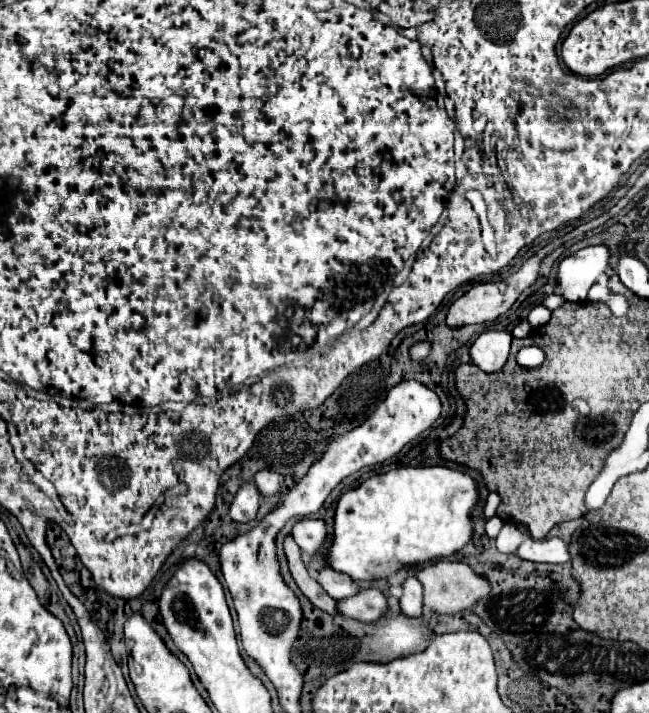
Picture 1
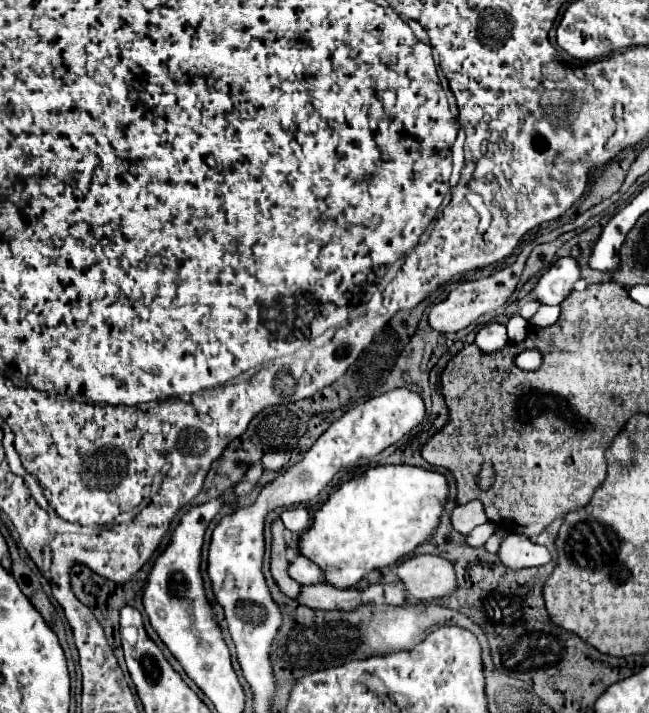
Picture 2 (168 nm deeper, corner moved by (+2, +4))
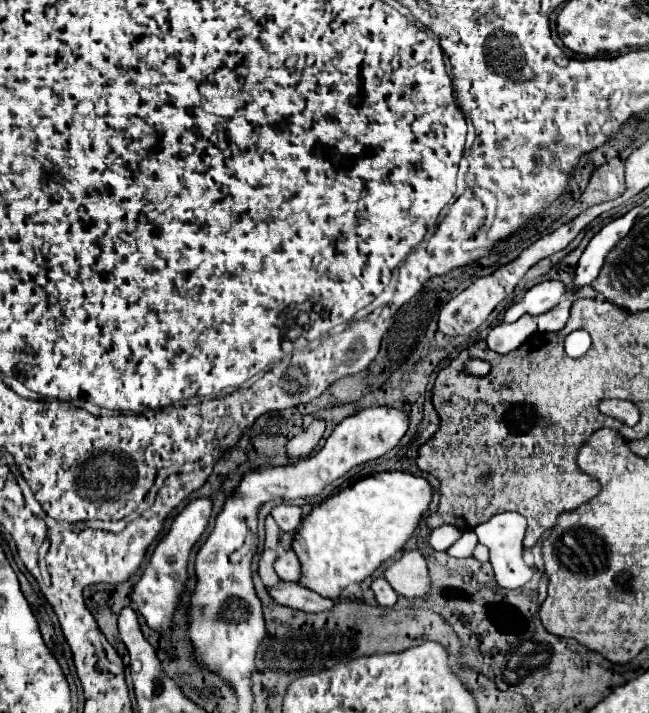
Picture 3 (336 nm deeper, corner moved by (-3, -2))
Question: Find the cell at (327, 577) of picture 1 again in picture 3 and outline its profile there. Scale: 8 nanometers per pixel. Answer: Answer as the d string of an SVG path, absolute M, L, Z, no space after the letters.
M288 550L284 556L280 556L280 558L276 560L274 568L276 568L278 576L280 576L282 580L286 580L286 582L300 582L300 578L302 578L300 560L298 560L298 556L296 556L292 550Z

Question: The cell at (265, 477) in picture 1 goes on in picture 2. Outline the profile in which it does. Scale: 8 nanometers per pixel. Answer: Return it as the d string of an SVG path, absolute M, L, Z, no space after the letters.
M291 450L267 452L267 454L263 456L263 464L265 464L265 468L269 468L269 470L281 470L281 468L289 462L289 456L291 456Z

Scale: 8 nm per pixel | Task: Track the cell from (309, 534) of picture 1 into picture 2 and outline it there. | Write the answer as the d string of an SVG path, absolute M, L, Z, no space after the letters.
M295 506L295 508L287 508L281 512L281 520L285 524L287 530L291 532L305 532L309 528L309 512L303 506Z

